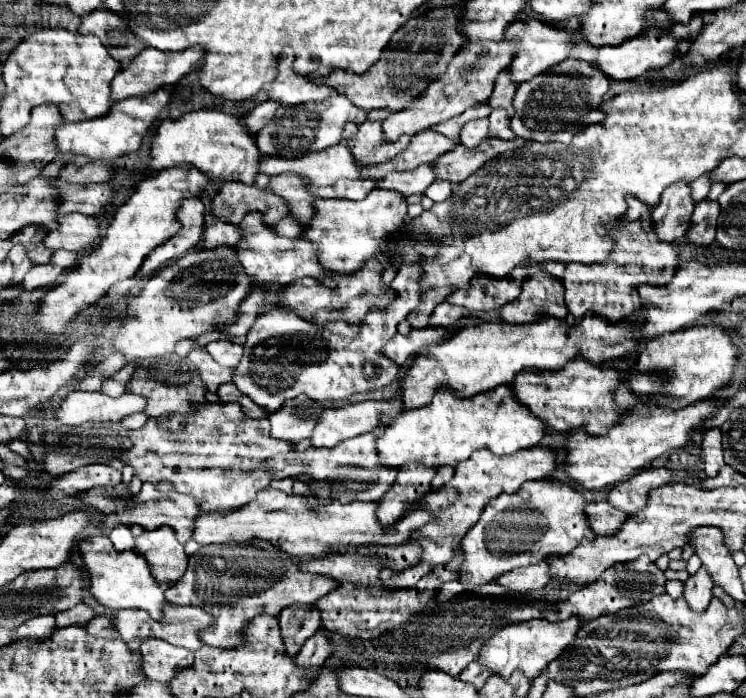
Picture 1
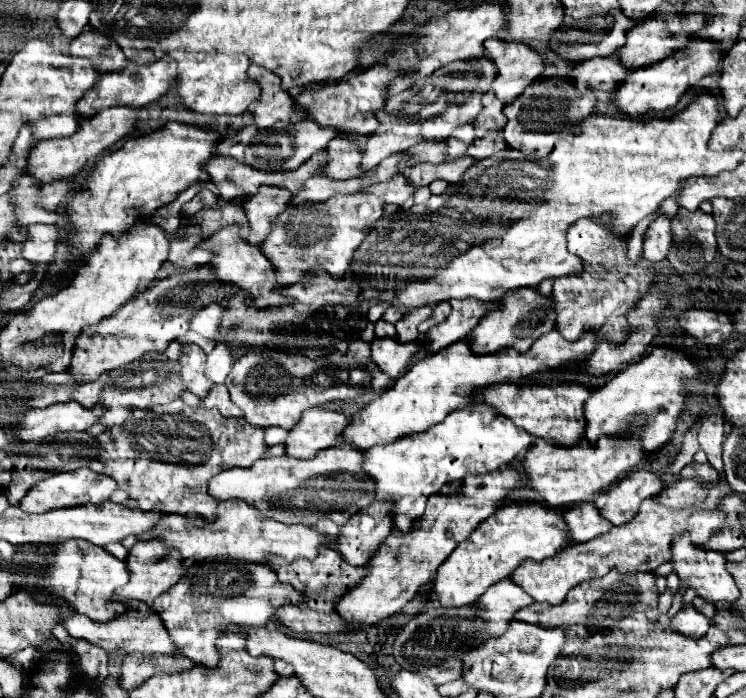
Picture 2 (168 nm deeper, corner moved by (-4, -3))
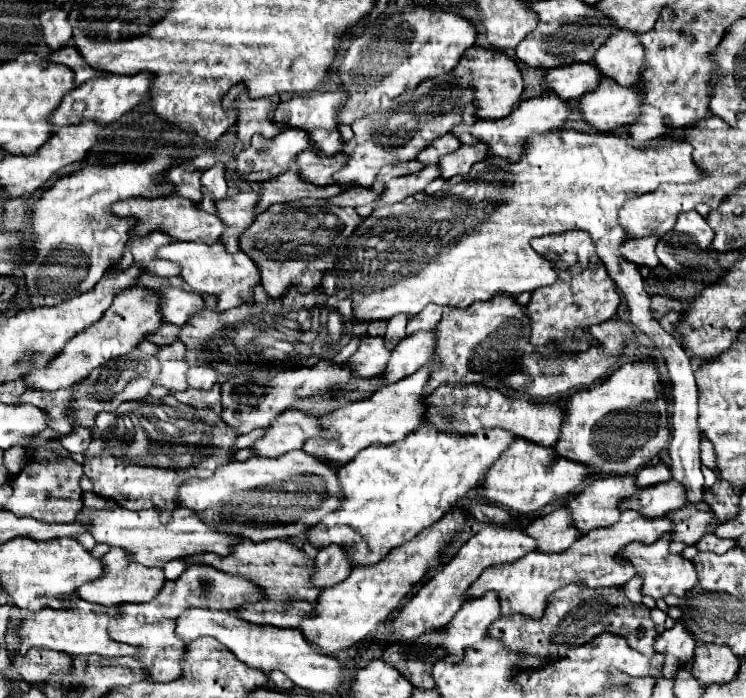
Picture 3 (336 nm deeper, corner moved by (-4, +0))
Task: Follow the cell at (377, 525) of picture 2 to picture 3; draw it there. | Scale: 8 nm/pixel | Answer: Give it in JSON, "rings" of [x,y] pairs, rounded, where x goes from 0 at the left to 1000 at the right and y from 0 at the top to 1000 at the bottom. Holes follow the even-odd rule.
{"rings":[[[453,779],[434,782],[434,785],[429,785],[429,791],[424,797],[421,840],[429,840],[429,842],[448,840],[456,831],[461,831],[469,817],[472,817],[472,802],[466,799],[466,791],[458,782],[453,782]],[[450,808],[461,808],[461,814],[450,811]]]}

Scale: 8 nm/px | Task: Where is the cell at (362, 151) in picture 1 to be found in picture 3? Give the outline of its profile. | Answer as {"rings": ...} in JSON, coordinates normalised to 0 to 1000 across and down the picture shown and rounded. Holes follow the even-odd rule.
{"rings":[[[424,212],[418,215],[408,215],[399,223],[399,244],[405,246],[405,252],[410,258],[416,258],[418,264],[426,266],[437,266],[448,261],[448,249],[466,232],[469,226],[456,218],[448,223],[437,223],[432,218],[426,218]]]}

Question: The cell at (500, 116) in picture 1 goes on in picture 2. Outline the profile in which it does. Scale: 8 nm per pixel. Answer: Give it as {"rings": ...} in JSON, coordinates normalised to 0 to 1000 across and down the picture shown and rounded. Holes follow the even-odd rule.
{"rings":[[[662,186],[662,191],[651,191],[651,196],[638,198],[633,209],[625,216],[623,223],[630,223],[643,231],[660,225],[660,222],[677,215],[680,208],[670,186]]]}

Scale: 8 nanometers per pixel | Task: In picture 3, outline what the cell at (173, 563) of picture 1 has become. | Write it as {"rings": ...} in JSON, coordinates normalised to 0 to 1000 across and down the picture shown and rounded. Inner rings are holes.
{"rings":[[[147,785],[147,791],[139,797],[139,814],[145,814],[145,819],[139,819],[134,831],[107,840],[107,848],[102,848],[107,857],[137,868],[155,868],[169,862],[201,862],[214,851],[223,834],[223,825],[214,814],[193,814],[190,808],[182,808],[177,797],[164,785]]]}

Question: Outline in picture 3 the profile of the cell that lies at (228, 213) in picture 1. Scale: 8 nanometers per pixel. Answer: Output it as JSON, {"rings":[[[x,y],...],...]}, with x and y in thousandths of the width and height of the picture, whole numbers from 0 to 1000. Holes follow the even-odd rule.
{"rings":[[[225,281],[225,284],[182,284],[182,287],[166,287],[161,292],[150,295],[150,304],[155,309],[180,309],[188,315],[188,321],[180,324],[180,332],[185,338],[196,338],[206,330],[217,330],[228,335],[236,344],[252,344],[252,347],[273,347],[273,350],[287,350],[298,332],[300,321],[292,315],[287,307],[268,304],[255,287],[241,284],[241,281]]]}

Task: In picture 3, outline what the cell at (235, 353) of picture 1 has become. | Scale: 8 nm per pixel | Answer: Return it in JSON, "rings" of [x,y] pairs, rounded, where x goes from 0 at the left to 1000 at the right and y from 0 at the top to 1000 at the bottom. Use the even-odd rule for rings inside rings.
{"rings":[[[282,521],[257,524],[252,530],[252,550],[257,556],[284,556],[290,547],[292,547],[292,533]]]}

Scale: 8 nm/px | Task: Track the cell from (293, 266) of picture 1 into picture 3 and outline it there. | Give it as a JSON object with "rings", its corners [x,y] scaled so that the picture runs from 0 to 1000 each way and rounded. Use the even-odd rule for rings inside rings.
{"rings":[[[295,344],[287,347],[284,352],[276,352],[276,350],[268,350],[268,347],[233,347],[233,350],[225,350],[225,352],[217,352],[209,367],[236,375],[241,381],[241,395],[255,407],[255,413],[260,418],[265,418],[265,421],[287,421],[292,427],[292,436],[295,436],[295,424],[303,424],[303,430],[308,430],[314,424],[324,427],[330,421],[338,421],[339,430],[339,413],[349,407],[349,384],[346,384],[346,378],[327,361],[316,361],[316,364],[306,361],[303,352]]]}

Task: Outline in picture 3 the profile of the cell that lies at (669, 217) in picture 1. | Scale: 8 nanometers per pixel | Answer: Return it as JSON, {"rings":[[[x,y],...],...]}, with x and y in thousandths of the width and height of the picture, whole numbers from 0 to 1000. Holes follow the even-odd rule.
{"rings":[[[863,338],[863,341],[845,341],[836,347],[836,367],[847,372],[853,381],[869,381],[877,384],[885,378],[879,367],[879,350],[882,338]]]}

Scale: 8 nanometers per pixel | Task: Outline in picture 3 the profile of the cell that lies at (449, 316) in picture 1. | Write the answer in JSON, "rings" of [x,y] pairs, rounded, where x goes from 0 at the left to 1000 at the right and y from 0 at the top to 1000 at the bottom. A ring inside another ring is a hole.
{"rings":[[[574,436],[566,447],[560,447],[558,453],[550,456],[544,476],[550,481],[550,479],[555,479],[560,473],[579,473],[590,461],[590,456],[592,456],[592,441],[584,438],[584,436]]]}

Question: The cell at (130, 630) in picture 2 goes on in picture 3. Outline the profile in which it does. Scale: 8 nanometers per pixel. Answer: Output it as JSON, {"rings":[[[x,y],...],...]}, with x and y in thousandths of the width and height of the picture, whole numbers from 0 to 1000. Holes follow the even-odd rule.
{"rings":[[[153,868],[145,877],[97,877],[97,874],[70,874],[59,871],[51,880],[40,880],[38,885],[29,888],[27,894],[27,931],[38,931],[43,926],[56,926],[67,931],[80,931],[94,940],[118,940],[118,937],[131,937],[142,943],[153,940],[182,940],[188,928],[172,926],[166,920],[155,920],[145,908],[145,891],[150,885],[158,885],[158,871]]]}

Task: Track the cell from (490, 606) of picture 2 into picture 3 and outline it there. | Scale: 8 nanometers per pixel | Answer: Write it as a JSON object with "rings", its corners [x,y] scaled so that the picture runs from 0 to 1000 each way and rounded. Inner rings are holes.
{"rings":[[[651,848],[643,857],[630,857],[617,877],[603,888],[601,911],[590,923],[601,940],[622,940],[625,928],[654,911],[654,900],[673,883],[668,848]]]}

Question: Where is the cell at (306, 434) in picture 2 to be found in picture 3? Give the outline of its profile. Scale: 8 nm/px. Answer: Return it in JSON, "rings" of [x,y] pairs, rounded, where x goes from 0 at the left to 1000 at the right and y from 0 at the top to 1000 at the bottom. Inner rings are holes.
{"rings":[[[383,587],[365,605],[357,625],[335,642],[343,653],[373,656],[389,645],[402,645],[410,630],[429,625],[429,619],[432,610],[426,596],[416,596],[402,587]]]}

